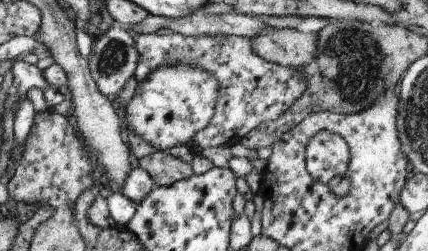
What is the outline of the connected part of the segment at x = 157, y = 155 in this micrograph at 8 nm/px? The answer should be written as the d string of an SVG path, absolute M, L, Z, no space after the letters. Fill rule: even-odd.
M156 151L142 157L139 166L148 172L156 187L170 186L179 180L190 178L194 173L188 163L165 151Z

